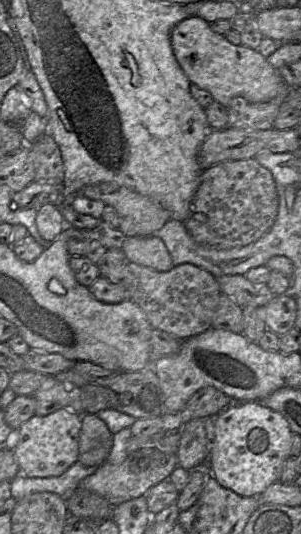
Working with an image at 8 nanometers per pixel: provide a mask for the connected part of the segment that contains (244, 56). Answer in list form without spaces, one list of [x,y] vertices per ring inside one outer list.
[[[201,17],[180,21],[172,29],[170,39],[173,54],[190,82],[208,91],[213,101],[226,107],[234,97],[243,97],[251,103],[267,102],[277,96],[285,82],[257,50],[230,43],[225,35],[212,31]]]

